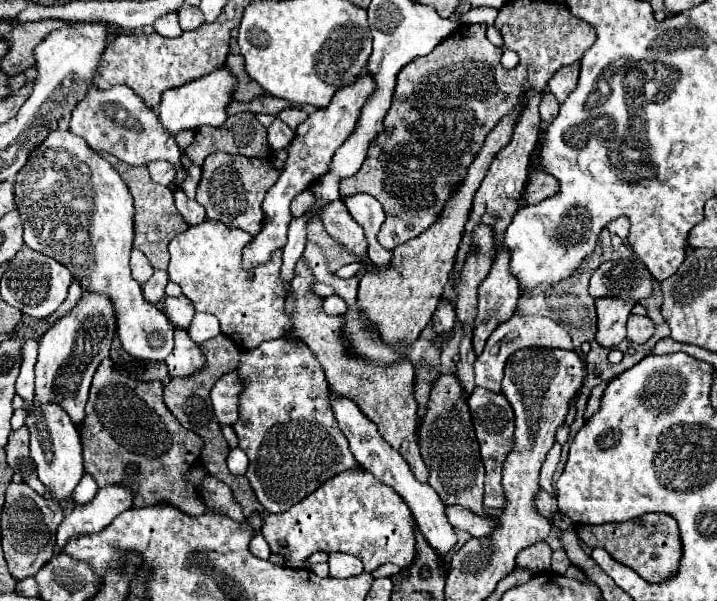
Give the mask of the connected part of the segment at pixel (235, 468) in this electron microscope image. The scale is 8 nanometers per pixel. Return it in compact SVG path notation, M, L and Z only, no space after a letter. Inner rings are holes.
M233 448L231 454L229 454L229 458L227 458L227 466L229 466L229 470L231 470L233 474L245 474L247 464L249 464L249 462L247 462L245 452L243 452L241 448Z

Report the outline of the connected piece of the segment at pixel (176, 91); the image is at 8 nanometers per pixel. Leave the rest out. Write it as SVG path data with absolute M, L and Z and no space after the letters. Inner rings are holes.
M219 68L207 76L201 76L195 82L189 82L187 86L167 90L161 96L159 122L171 136L177 136L183 130L195 130L199 126L221 126L227 118L225 108L231 102L233 88L235 88L235 78L225 68Z

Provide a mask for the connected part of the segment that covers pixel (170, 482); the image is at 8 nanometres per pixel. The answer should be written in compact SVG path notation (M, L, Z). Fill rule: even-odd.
M107 360L101 362L93 376L89 400L87 400L87 418L83 428L83 460L85 472L89 472L97 486L107 486L113 482L125 480L125 470L133 462L139 466L139 474L133 480L135 490L135 508L169 504L189 516L199 516L207 512L201 496L183 480L185 470L199 462L201 438L183 428L173 414L169 414L163 398L163 384L139 382L127 376L121 376L113 370L113 364Z

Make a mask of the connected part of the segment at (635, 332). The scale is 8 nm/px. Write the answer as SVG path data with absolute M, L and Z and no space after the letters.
M631 314L627 320L627 338L631 342L645 342L653 334L653 320L647 316Z

